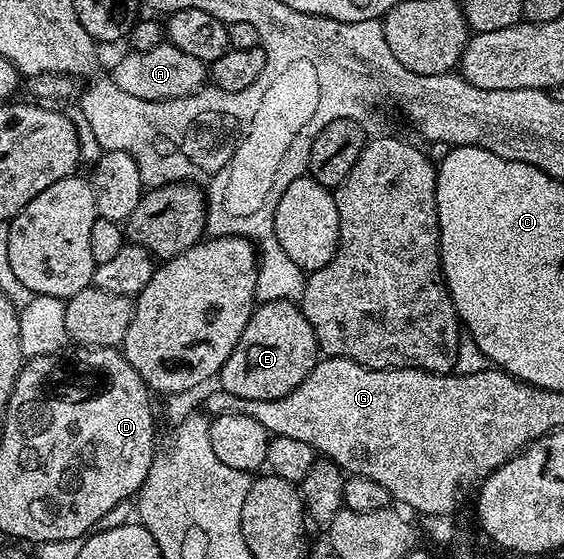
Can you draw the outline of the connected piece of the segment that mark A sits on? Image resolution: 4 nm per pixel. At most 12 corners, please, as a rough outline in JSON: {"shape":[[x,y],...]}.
{"shape":[[170,42],[128,51],[109,72],[125,94],[172,100],[198,92],[208,65]]}

